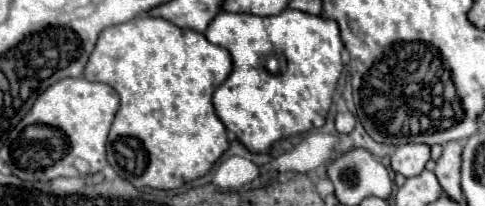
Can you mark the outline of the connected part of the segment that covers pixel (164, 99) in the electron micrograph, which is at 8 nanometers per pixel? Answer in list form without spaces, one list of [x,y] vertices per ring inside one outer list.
[[[137,16],[129,22],[105,28],[85,66],[85,78],[89,82],[109,84],[121,98],[119,112],[115,114],[107,138],[107,162],[117,176],[137,188],[149,186],[157,190],[175,190],[205,176],[229,148],[227,130],[217,118],[211,102],[215,88],[229,76],[229,72],[231,56],[227,50],[211,44],[201,32],[177,28],[163,18]]]

